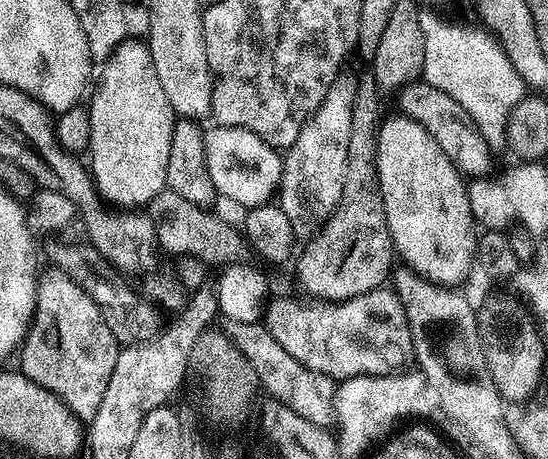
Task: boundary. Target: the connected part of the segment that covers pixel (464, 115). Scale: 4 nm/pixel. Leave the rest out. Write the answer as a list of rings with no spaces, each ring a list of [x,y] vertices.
[[[420,80],[404,86],[398,91],[397,98],[398,113],[409,120],[417,120],[417,124],[421,124],[421,128],[425,128],[425,132],[429,132],[429,136],[437,140],[441,152],[449,156],[449,160],[460,174],[473,179],[486,178],[492,173],[493,151],[490,144],[485,140],[485,136],[481,136],[479,126],[469,116],[469,112],[465,112],[465,108],[461,108],[461,104],[457,104],[457,100],[449,96],[449,92],[433,88],[433,84]]]

